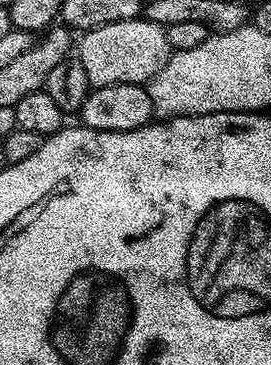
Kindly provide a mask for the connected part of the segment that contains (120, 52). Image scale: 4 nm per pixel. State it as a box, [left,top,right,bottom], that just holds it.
[78,16,173,88]

